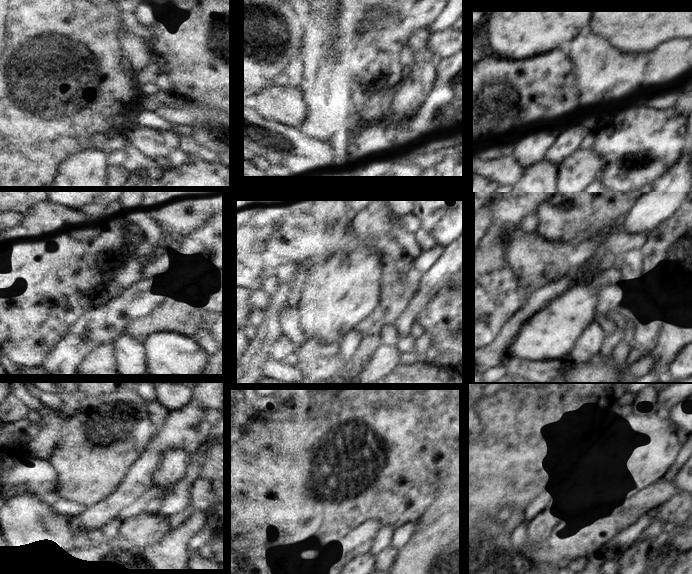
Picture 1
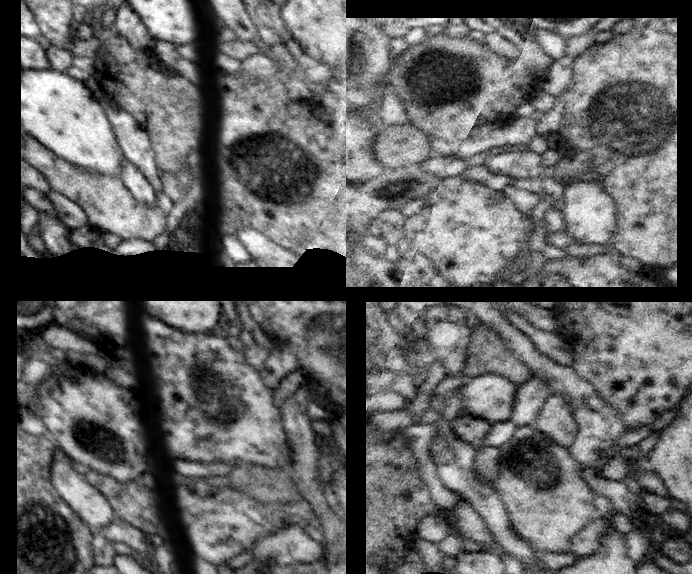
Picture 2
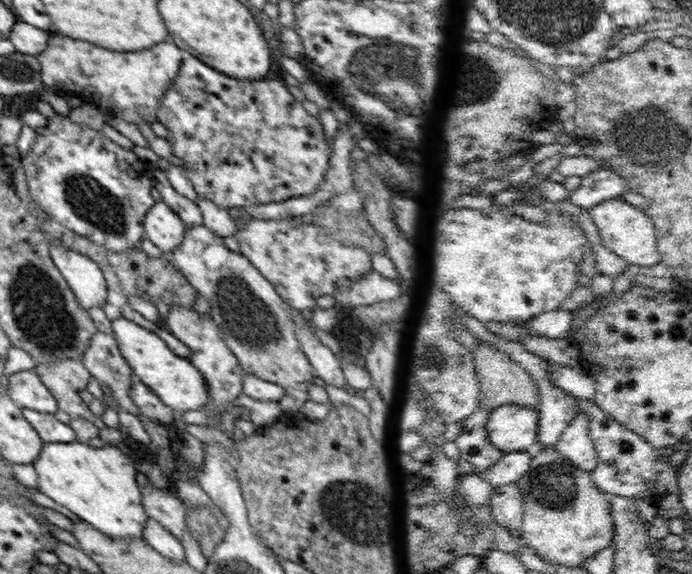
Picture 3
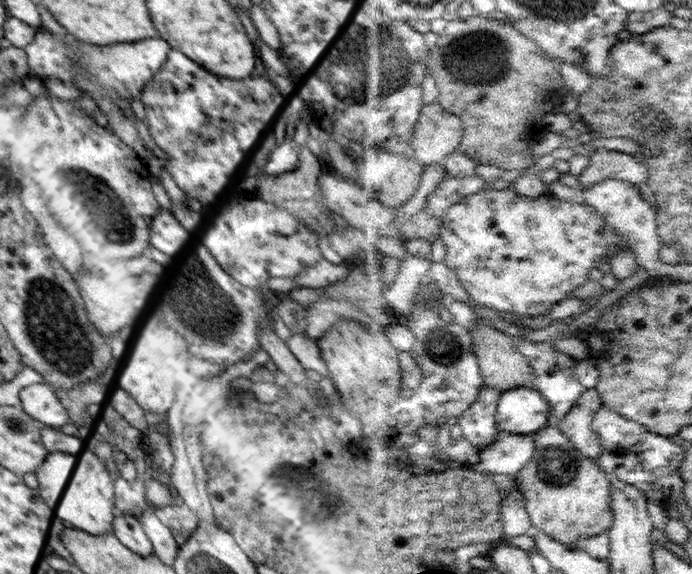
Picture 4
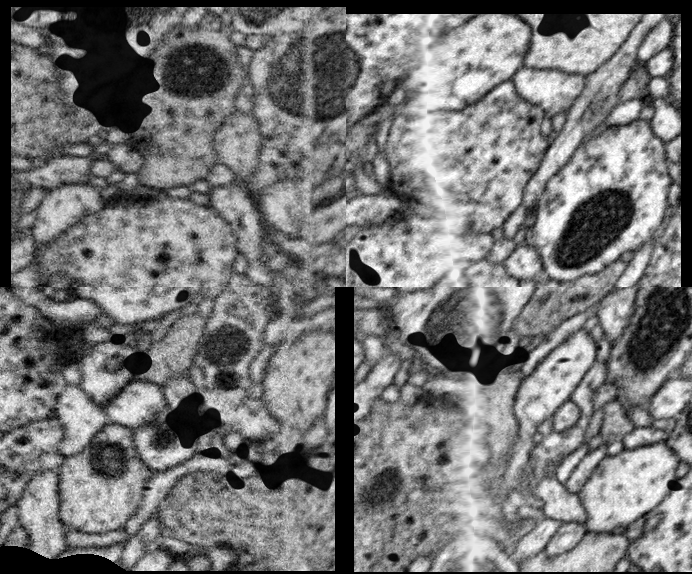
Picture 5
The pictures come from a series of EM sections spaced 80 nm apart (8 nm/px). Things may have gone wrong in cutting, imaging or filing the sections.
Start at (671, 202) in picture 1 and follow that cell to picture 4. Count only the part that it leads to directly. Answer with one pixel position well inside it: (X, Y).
(109, 312)

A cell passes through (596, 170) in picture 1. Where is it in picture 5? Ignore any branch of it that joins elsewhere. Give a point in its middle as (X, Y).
(523, 264)

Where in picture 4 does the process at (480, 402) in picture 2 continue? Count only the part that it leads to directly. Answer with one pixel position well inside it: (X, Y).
(522, 411)

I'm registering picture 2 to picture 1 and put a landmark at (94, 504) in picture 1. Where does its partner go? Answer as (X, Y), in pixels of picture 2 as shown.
(542, 556)

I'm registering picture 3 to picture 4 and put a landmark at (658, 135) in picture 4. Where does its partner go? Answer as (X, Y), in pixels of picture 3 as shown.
(658, 149)

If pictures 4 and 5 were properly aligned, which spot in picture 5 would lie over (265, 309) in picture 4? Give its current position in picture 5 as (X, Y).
(408, 315)

